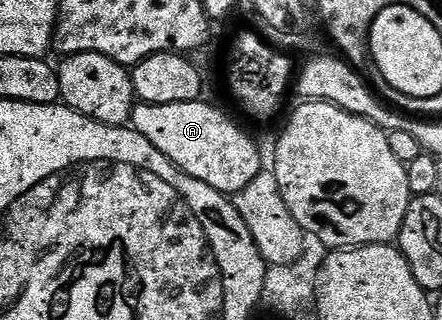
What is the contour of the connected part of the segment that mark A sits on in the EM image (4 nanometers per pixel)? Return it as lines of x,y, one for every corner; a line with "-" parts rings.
200,99
174,104
137,102
133,105
131,126
143,134
155,150
167,154
176,168
191,174
191,178
199,178
199,182
207,182
207,186
220,192
236,194
262,172
261,152
256,142
231,117
201,103

